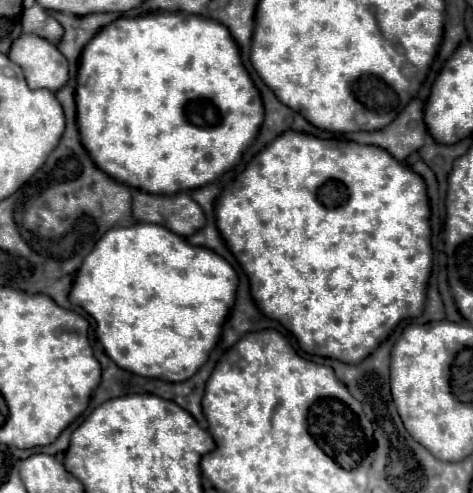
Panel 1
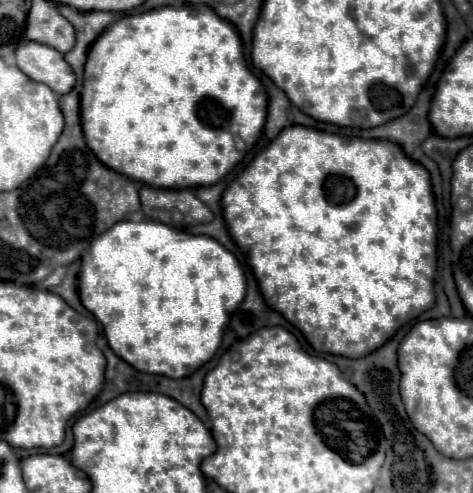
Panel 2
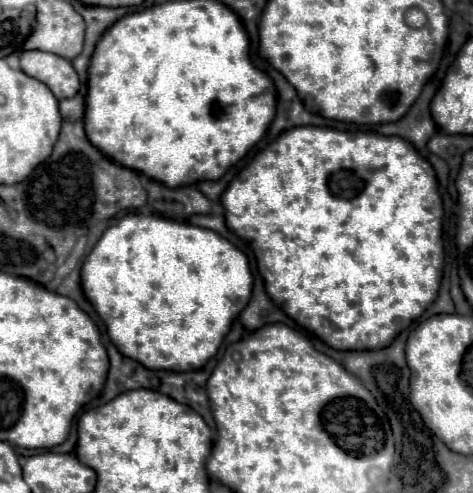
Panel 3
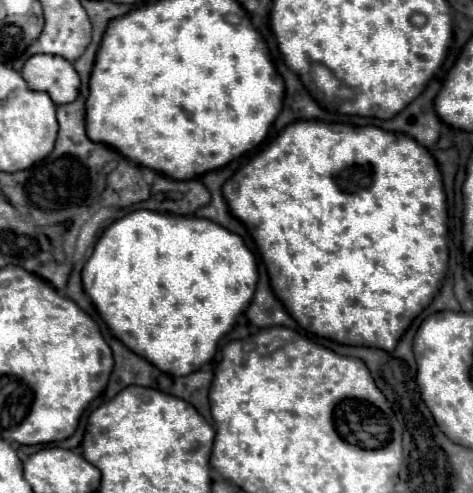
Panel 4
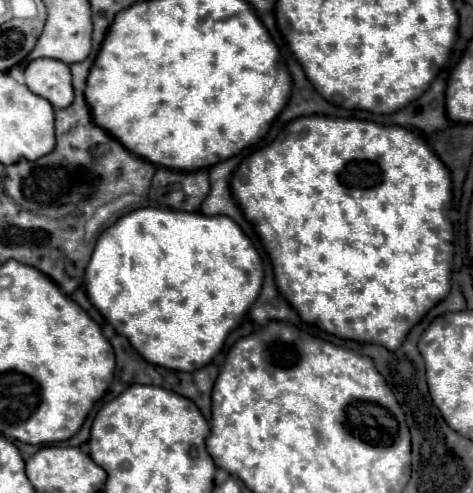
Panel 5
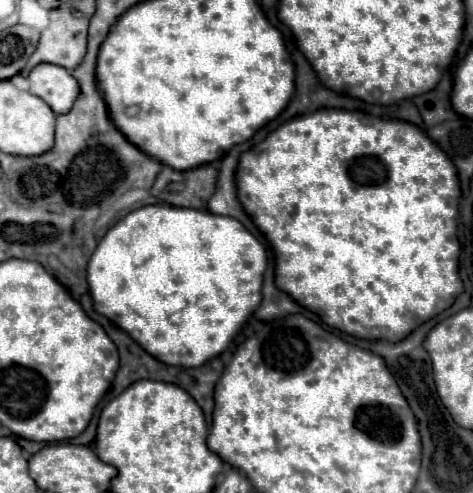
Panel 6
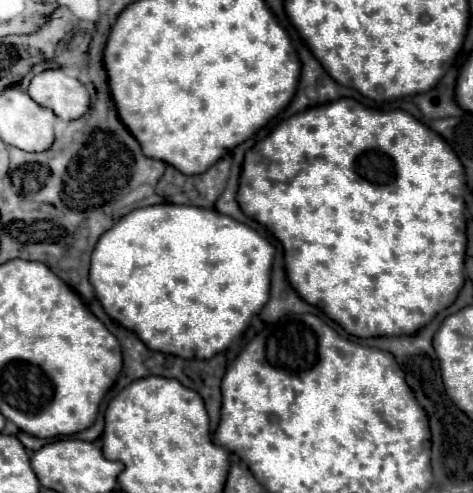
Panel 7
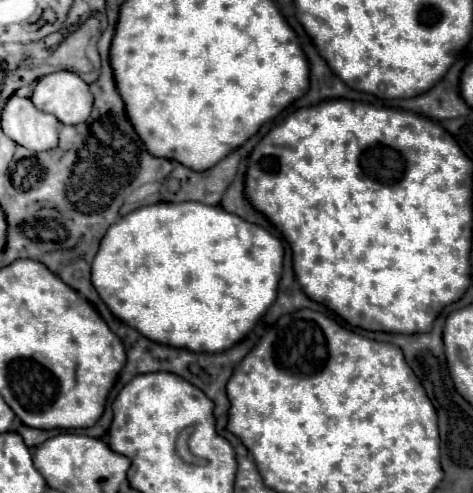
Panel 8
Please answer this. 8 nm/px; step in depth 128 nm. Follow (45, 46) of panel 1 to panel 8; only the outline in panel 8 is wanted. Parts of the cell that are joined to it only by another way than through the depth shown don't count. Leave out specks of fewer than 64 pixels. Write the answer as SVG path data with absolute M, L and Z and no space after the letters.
M54 72L54 74L48 74L48 76L40 78L36 88L34 88L34 96L32 96L32 102L38 110L56 116L62 124L84 122L92 112L92 100L94 98L92 98L90 86L74 72Z

